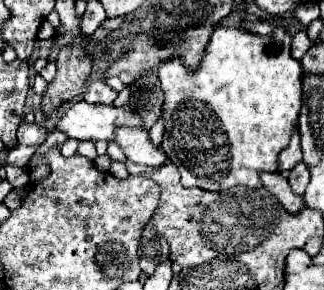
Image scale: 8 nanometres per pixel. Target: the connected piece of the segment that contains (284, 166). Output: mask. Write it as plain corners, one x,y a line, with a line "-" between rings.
298,130
292,132
288,148
284,148
278,156
278,172
288,172
294,168
294,164
302,162
302,150
300,150
300,134

